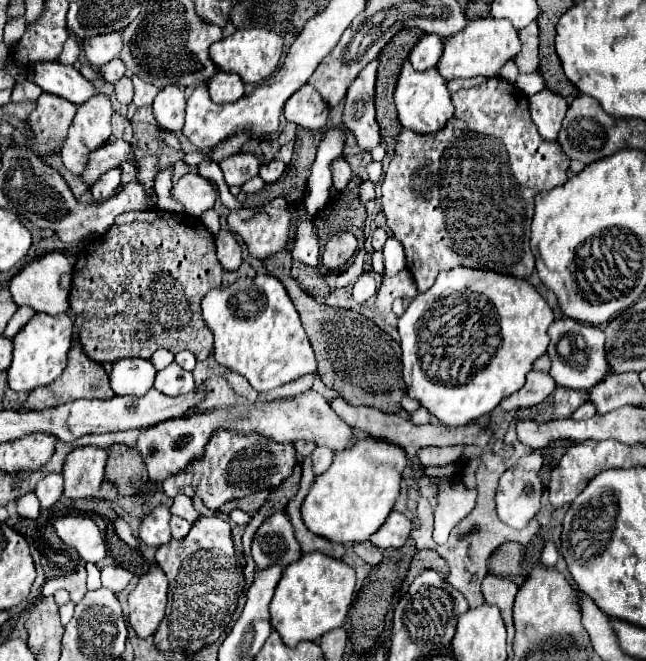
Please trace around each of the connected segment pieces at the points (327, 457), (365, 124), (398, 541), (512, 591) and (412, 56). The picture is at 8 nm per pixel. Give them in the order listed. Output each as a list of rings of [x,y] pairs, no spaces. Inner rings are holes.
[[[316,447],[313,453],[313,473],[321,475],[331,465],[334,455],[335,452],[327,447]]]
[[[377,59],[371,61],[351,83],[341,119],[345,131],[351,131],[355,135],[357,145],[365,153],[371,153],[381,143],[379,125],[375,121],[375,105],[373,105],[375,75],[377,75]]]
[[[391,511],[389,519],[383,523],[381,531],[375,531],[371,535],[371,543],[379,549],[389,549],[389,547],[401,547],[407,537],[411,535],[411,521],[399,513],[399,511]]]
[[[487,575],[481,583],[481,591],[483,591],[487,603],[493,603],[501,609],[509,639],[513,639],[513,603],[515,603],[515,595],[519,591],[517,583],[511,579]]]
[[[423,35],[409,53],[409,61],[417,71],[425,71],[429,67],[435,67],[443,51],[443,39],[439,35]]]

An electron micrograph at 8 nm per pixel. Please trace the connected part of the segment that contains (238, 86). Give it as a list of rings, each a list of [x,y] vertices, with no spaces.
[[[217,71],[207,87],[215,103],[233,103],[245,95],[245,85],[241,77],[225,71]]]

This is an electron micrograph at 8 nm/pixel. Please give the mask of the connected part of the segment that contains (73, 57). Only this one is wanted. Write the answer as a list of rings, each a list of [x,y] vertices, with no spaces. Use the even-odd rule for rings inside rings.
[[[69,37],[69,39],[65,41],[65,45],[63,45],[63,55],[59,55],[59,61],[73,65],[73,63],[79,59],[79,53],[81,53],[81,49],[79,49],[77,39],[75,39],[75,37]]]

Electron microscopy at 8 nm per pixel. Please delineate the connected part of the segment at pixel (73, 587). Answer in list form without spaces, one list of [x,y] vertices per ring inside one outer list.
[[[79,567],[77,571],[73,571],[71,575],[65,575],[65,577],[51,577],[51,579],[43,585],[43,595],[49,597],[49,595],[53,595],[57,589],[65,589],[65,591],[71,593],[71,601],[73,601],[73,603],[79,603],[79,601],[85,597],[85,593],[87,593],[85,579],[87,579],[85,567]]]

